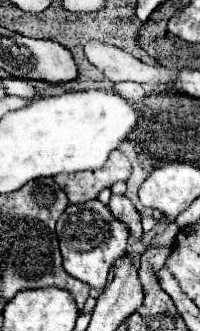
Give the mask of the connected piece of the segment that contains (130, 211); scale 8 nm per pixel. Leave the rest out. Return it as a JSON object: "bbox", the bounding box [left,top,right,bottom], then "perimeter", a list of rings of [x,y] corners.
{"bbox":[108,195,142,237],"perimeter":[[[112,195],[110,203],[108,203],[108,209],[112,211],[112,215],[114,215],[116,219],[120,219],[122,223],[128,225],[128,229],[130,229],[132,235],[138,235],[138,237],[142,235],[140,215],[138,215],[136,207],[130,203],[128,197],[124,197],[124,195]]]}

